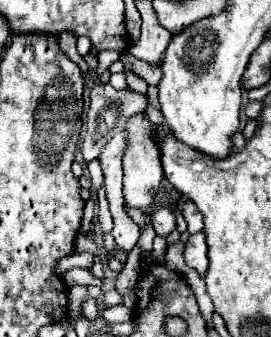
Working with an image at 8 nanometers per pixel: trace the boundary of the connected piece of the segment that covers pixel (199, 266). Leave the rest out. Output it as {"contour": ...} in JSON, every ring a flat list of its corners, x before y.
{"contour":[[205,232,191,234,187,244,185,244,185,260,191,268,195,268,199,274,205,274,209,268,209,258,207,258,207,242,205,242]]}

